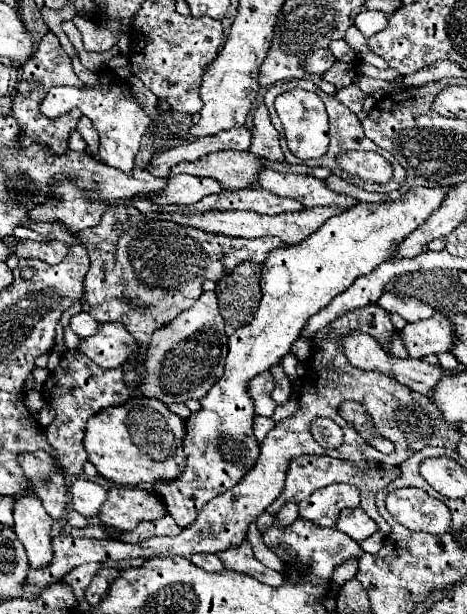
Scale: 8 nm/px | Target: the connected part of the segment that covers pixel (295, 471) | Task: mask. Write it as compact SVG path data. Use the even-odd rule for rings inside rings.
M299 456L293 458L287 470L287 480L285 480L285 488L281 492L281 496L265 510L267 514L277 514L281 510L281 506L285 502L301 502L307 500L315 490L325 488L329 484L355 484L361 490L361 508L369 514L369 518L375 520L375 524L379 526L381 534L389 534L391 528L389 524L381 518L381 514L377 512L375 506L375 494L385 488L389 482L393 482L399 476L399 468L397 466L387 466L387 464L377 464L377 462L351 462L351 460L339 460L339 458L329 458L329 456Z

